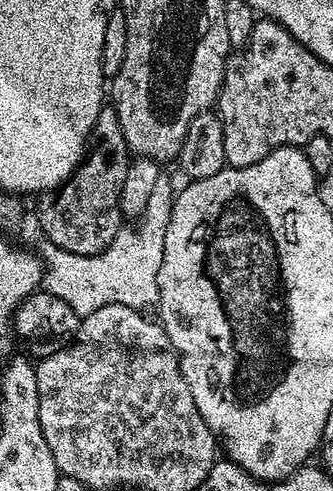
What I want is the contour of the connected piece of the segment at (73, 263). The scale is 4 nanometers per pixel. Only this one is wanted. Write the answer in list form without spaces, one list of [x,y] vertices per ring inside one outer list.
[[[168,176],[154,180],[150,200],[138,222],[140,234],[122,228],[100,254],[75,254],[47,240],[41,241],[38,257],[44,263],[42,282],[47,293],[58,296],[58,300],[66,300],[66,304],[81,316],[98,312],[103,306],[131,306],[138,311],[143,311],[144,306],[155,307],[160,301],[158,272],[162,268],[162,252],[166,244],[166,224],[170,224],[176,196],[177,191],[172,190]]]

